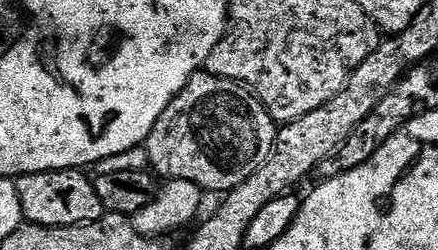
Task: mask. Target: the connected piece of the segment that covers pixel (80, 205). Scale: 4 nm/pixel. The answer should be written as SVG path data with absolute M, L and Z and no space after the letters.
M82 169L69 171L41 171L17 176L20 209L25 222L45 227L75 227L91 223L107 214L94 188L94 180Z

